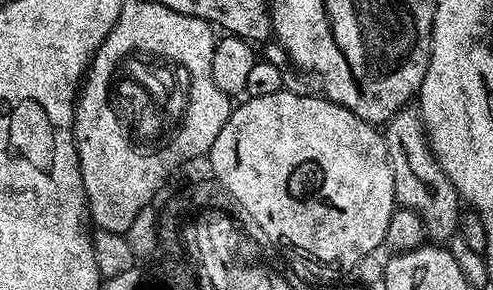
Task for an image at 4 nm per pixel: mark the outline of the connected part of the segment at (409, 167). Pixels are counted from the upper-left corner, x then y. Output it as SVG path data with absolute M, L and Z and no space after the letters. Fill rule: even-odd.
M406 109L394 115L384 128L385 148L389 154L389 164L393 170L393 198L402 208L416 213L425 230L426 240L437 245L448 244L449 238L457 235L457 220L461 218L462 208L457 207L459 196L451 185L451 181L443 174L441 168L437 166L437 160L433 158L426 140L423 138L423 128L421 117L416 110Z

